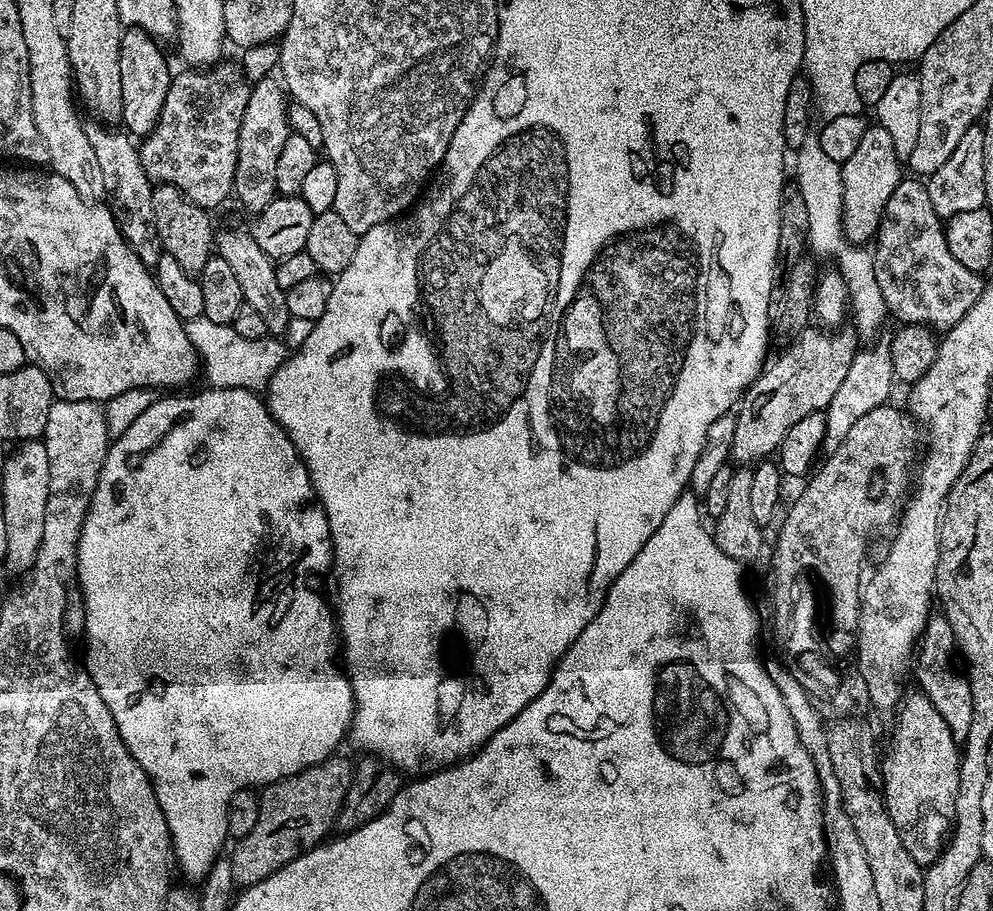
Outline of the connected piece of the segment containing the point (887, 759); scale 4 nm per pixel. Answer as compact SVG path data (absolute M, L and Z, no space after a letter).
M919 690L913 693L913 696L912 693L905 695L895 709L896 725L888 740L888 753L882 756L884 801L906 854L910 854L914 862L927 866L940 857L940 851L949 839L955 814L961 749L942 714L934 710L934 702Z

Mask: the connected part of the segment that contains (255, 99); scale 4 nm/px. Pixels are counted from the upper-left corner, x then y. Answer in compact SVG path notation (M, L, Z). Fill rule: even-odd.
M279 75L264 76L260 81L255 81L250 90L250 102L246 106L238 142L238 162L234 178L235 199L240 199L241 206L249 208L249 213L266 210L266 206L270 206L270 202L276 199L278 156L282 154L282 146L286 146L288 135L290 129L286 89Z

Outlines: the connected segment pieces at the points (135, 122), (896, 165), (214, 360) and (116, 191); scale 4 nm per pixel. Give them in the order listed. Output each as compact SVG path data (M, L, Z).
M124 28L120 33L118 70L122 70L122 114L123 127L133 137L143 138L154 130L162 114L162 102L166 102L166 90L170 90L173 69L168 69L161 41L141 28Z
M869 126L866 134L862 134L862 143L854 150L852 157L846 158L842 165L842 226L846 238L852 244L864 246L875 237L882 210L886 210L886 202L890 202L890 194L894 194L894 186L898 186L902 178L900 164L902 168L901 157L897 156L894 150L894 141L890 139L890 133L879 126Z
M204 317L189 321L185 328L195 347L203 375L205 372L210 382L267 382L288 357L284 342L270 334L256 339L243 338L233 325L217 324Z
M88 122L84 125L86 138L90 138L90 146L94 146L98 166L102 169L104 195L112 209L116 225L119 226L125 242L140 255L140 261L154 266L162 255L158 227L155 225L154 202L152 201L154 185L148 179L146 170L142 170L140 149L134 143L133 137L127 131L115 132L112 128L115 127L105 126L100 122Z

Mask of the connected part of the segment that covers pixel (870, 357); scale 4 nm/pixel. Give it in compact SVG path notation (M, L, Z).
M876 342L857 351L854 362L850 362L850 370L846 370L845 381L838 386L837 393L825 408L826 436L823 439L822 450L826 454L838 450L843 439L846 438L847 431L858 422L859 418L891 399L889 396L895 384L896 375L894 366L890 366L890 350L887 343Z

